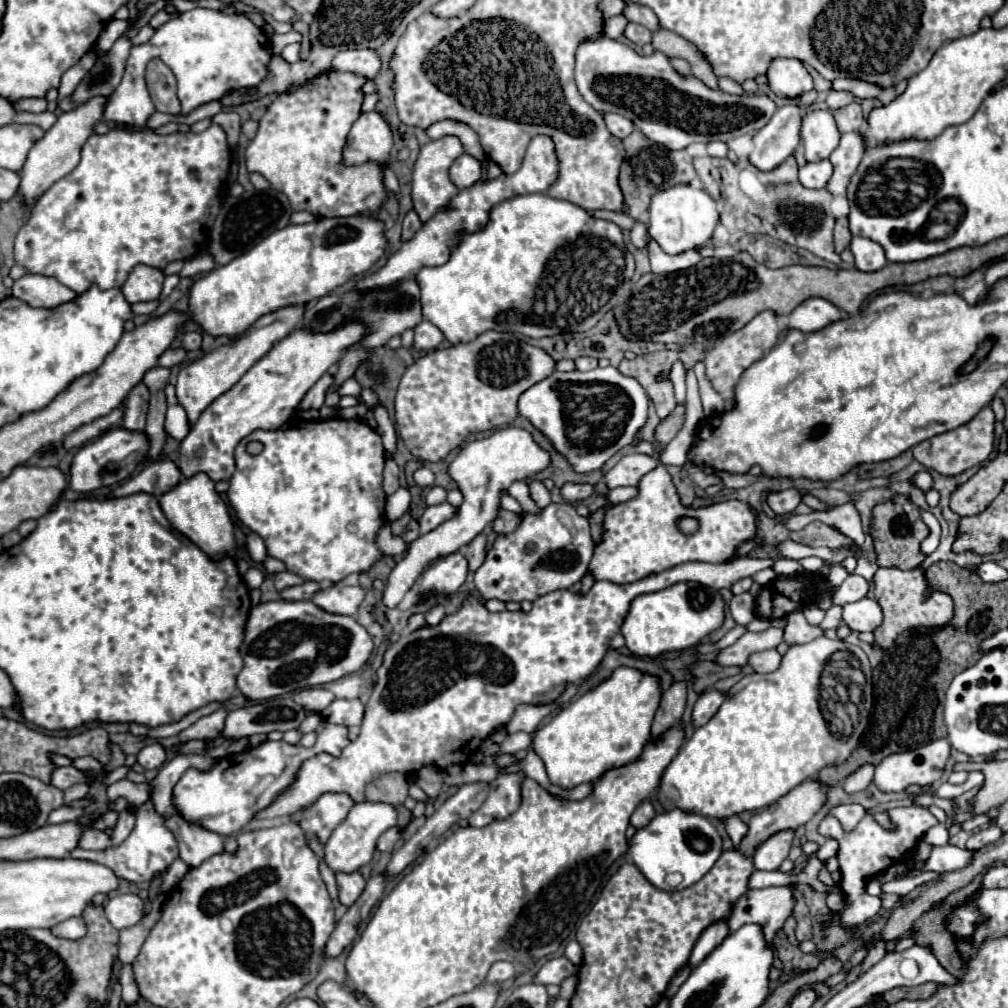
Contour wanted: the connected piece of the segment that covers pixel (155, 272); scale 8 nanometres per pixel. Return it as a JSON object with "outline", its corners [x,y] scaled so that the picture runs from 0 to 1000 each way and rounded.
{"outline":[[[136,262],[130,268],[124,282],[120,284],[120,290],[126,296],[126,300],[130,300],[130,302],[154,298],[160,292],[162,278],[164,278],[162,268],[150,266],[150,264],[144,264],[144,262]]]}

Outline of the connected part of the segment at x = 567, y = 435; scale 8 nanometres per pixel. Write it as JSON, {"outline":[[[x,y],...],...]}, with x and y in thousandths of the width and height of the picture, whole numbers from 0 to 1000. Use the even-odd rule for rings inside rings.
{"outline":[[[590,365],[584,369],[549,369],[545,375],[537,377],[533,383],[527,383],[515,395],[515,411],[521,413],[539,433],[545,435],[549,444],[566,460],[568,468],[584,470],[594,466],[604,454],[620,446],[622,442],[632,440],[634,427],[642,421],[644,407],[644,391],[634,381],[634,377],[626,373],[618,373],[612,365]]]}

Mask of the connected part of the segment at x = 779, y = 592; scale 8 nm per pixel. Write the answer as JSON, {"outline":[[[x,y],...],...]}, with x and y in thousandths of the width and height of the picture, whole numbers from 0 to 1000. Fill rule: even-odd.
{"outline":[[[807,569],[773,571],[751,589],[749,611],[767,615],[789,607],[797,599],[822,605],[826,601],[826,581],[818,573]]]}

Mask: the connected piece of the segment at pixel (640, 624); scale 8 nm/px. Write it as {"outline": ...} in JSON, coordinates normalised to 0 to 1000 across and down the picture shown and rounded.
{"outline":[[[674,577],[660,585],[632,591],[620,617],[616,629],[620,641],[632,651],[652,651],[664,645],[682,645],[691,641],[701,629],[711,625],[717,617],[717,593],[713,587],[693,581],[691,577]]]}

